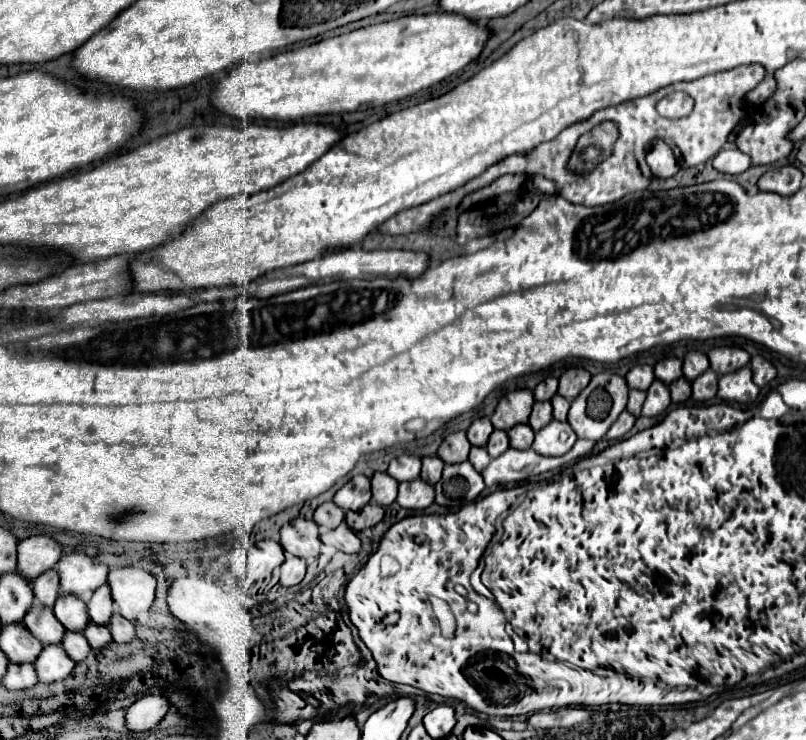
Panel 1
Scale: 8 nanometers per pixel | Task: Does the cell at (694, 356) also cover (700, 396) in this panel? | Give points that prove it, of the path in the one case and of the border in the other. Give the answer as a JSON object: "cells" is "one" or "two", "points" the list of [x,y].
{"cells":"two","points":[[691,382],[693,382],[693,380],[695,380],[695,378],[698,378],[700,375],[703,375],[703,372],[706,372],[708,369],[710,369]]}

